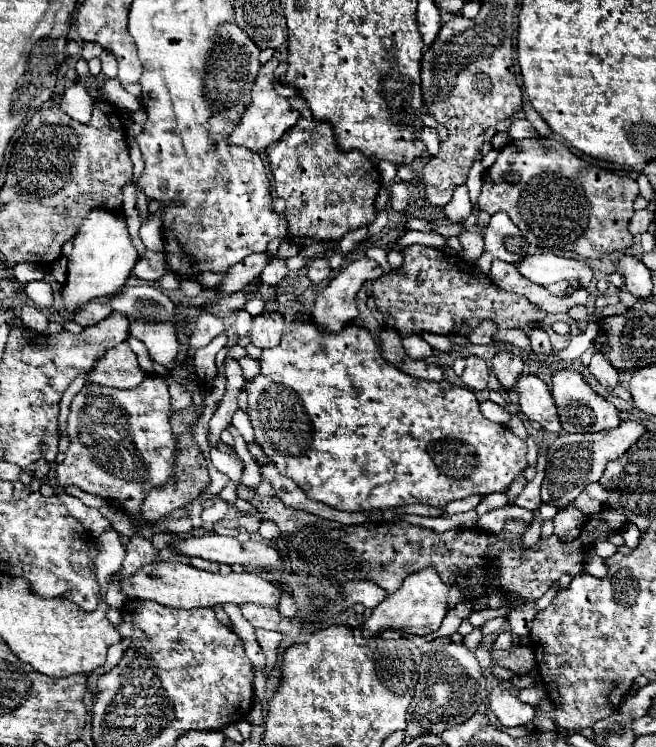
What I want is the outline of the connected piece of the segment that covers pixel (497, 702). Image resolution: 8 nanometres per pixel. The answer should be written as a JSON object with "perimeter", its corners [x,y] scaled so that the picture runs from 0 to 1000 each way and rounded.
{"perimeter":[[[756,918],[744,929],[744,945],[756,956],[756,961],[765,967],[765,972],[796,972],[811,967],[814,948],[787,932],[780,932],[771,921]]]}

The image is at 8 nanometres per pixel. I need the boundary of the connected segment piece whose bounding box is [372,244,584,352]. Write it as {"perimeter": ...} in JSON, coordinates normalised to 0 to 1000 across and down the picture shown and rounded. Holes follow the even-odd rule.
{"perimeter":[[[628,327],[628,329],[619,329],[619,332],[613,335],[613,345],[616,345],[616,348],[613,348],[613,356],[610,356],[610,359],[591,361],[591,364],[585,364],[576,375],[567,378],[567,396],[570,396],[570,402],[573,402],[576,415],[579,415],[582,420],[595,420],[595,423],[604,428],[604,436],[601,436],[601,439],[604,439],[610,447],[640,447],[640,444],[686,447],[686,444],[692,444],[692,439],[695,439],[698,431],[710,431],[713,436],[726,439],[735,426],[750,426],[762,439],[790,436],[790,439],[805,442],[808,431],[820,428],[820,431],[826,431],[826,439],[835,442],[835,447],[838,447],[841,469],[851,471],[851,469],[860,469],[860,466],[869,461],[869,450],[884,447],[887,439],[890,439],[887,434],[875,431],[866,420],[832,423],[832,420],[820,418],[820,415],[805,404],[805,399],[759,386],[741,367],[735,367],[735,364],[729,361],[726,353],[716,353],[716,351],[710,351],[710,348],[701,348],[698,343],[683,343],[683,340],[677,340],[677,337],[668,335],[668,332],[652,332],[652,329],[643,329],[643,327]],[[851,428],[869,434],[869,447],[857,450],[857,447],[848,447],[848,444],[841,442],[841,434],[851,431]]]}

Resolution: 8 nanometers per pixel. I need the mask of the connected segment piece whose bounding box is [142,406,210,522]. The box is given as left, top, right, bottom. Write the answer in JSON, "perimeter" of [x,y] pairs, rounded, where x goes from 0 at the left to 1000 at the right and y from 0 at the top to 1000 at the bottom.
{"perimeter":[[[287,546],[287,549],[277,549],[277,552],[262,552],[262,568],[265,568],[265,581],[271,581],[271,613],[268,613],[268,643],[259,648],[259,651],[250,651],[250,653],[235,653],[226,664],[223,664],[223,672],[216,675],[216,691],[223,699],[235,699],[247,691],[253,691],[259,683],[265,680],[274,680],[274,677],[284,677],[290,675],[302,656],[308,656],[320,643],[317,643],[317,629],[314,629],[314,621],[311,621],[311,610],[305,605],[305,600],[299,597],[296,586],[290,584],[287,578],[287,570],[302,562],[302,554],[299,552],[308,552],[308,546]]]}

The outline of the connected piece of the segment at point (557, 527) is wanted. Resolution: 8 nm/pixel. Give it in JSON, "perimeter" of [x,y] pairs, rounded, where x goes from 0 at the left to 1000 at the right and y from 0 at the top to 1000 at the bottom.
{"perimeter":[[[863,677],[860,683],[851,683],[851,688],[845,691],[845,715],[857,726],[869,726],[881,720],[887,710],[887,693],[890,688],[875,677]]]}

